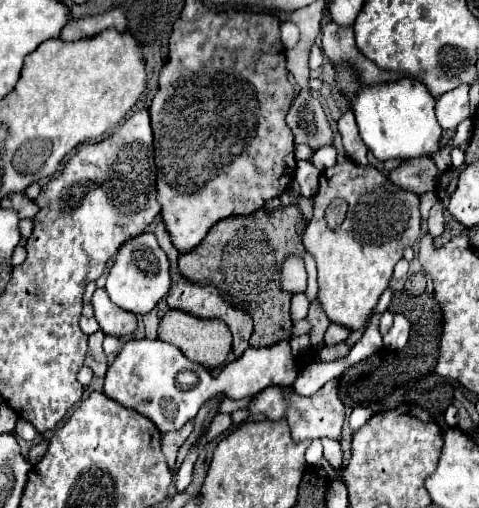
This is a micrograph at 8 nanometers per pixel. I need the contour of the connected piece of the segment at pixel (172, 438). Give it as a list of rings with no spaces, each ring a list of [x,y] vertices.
[[[194,420],[186,422],[180,430],[162,434],[162,452],[164,452],[164,456],[166,456],[166,464],[168,464],[170,470],[174,470],[176,454],[178,454],[180,446],[186,442],[186,438],[192,434],[192,430],[194,430]]]

